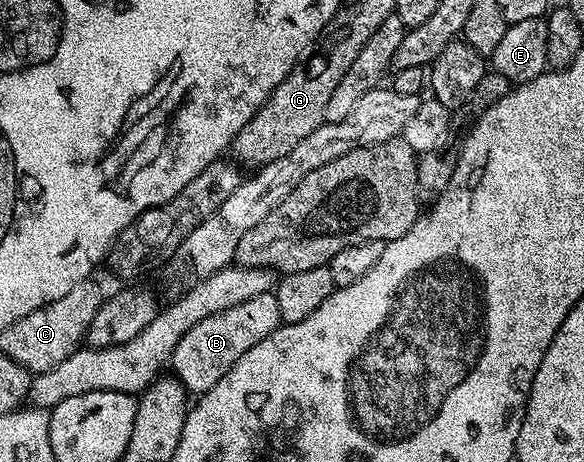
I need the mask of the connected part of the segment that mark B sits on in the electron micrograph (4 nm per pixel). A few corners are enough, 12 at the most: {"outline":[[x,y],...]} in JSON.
{"outline":[[275,293],[206,316],[170,363],[184,389],[214,388],[281,325]]}

